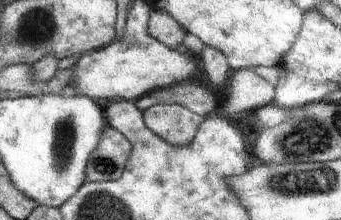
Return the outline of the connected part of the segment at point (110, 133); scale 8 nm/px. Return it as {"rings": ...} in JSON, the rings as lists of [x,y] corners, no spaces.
{"rings":[[[107,124],[101,132],[97,148],[89,156],[85,168],[85,183],[114,181],[121,178],[129,154],[131,154],[129,140]]]}

